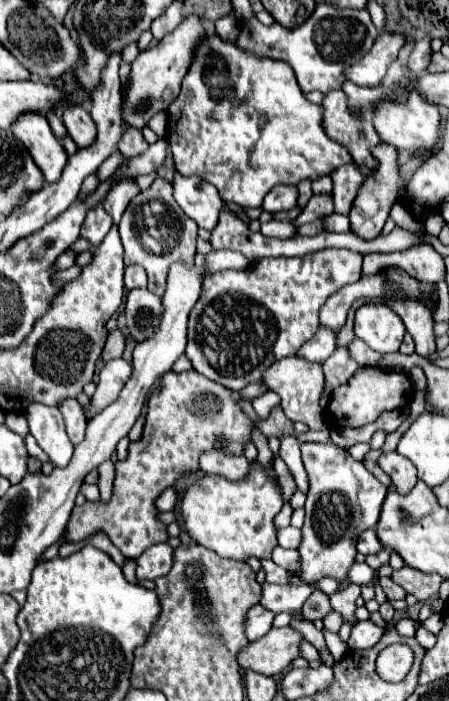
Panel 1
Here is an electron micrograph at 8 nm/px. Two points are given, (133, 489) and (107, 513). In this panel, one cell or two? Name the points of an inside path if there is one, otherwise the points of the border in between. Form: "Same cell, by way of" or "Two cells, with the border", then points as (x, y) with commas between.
Same cell, by way of (118, 497)

